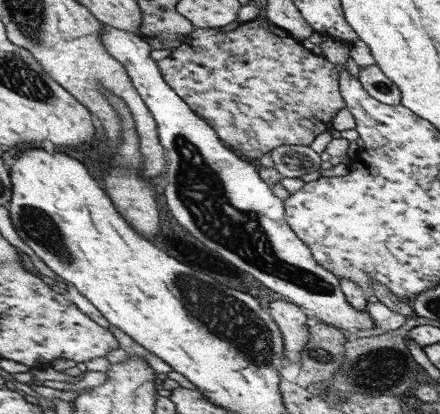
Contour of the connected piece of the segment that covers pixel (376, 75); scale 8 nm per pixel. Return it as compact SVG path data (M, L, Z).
M377 64L361 67L359 73L360 77L358 77L358 80L360 84L374 99L386 105L401 104L400 89L384 75L384 72Z

